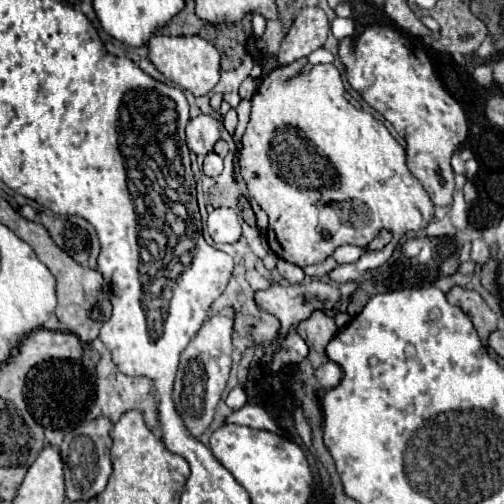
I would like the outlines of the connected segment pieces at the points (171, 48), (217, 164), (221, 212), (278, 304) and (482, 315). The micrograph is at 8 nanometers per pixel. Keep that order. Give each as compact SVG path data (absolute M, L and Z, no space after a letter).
M151 36L149 44L149 60L153 66L175 84L189 90L193 96L205 96L209 94L215 84L219 82L219 52L213 44L199 36Z
M215 152L207 154L205 162L203 162L203 172L213 178L213 176L219 176L221 170L223 170L223 158L219 154L215 154Z
M219 208L209 214L207 220L207 232L213 238L213 242L237 242L241 236L241 224L239 214L229 208Z
M309 282L303 286L271 284L269 288L255 292L255 302L279 318L283 334L289 326L295 326L301 320L309 318L313 310L329 310L337 298L339 290L325 282Z
M451 286L447 292L447 300L455 306L459 306L477 328L477 334L485 342L489 332L497 328L497 314L483 302L483 298L475 290L467 290L461 286Z

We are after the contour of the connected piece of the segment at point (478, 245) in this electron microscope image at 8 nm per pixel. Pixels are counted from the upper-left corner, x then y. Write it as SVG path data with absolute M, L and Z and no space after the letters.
M473 240L473 248L471 248L471 260L475 264L483 264L489 258L489 246L485 244L485 240Z

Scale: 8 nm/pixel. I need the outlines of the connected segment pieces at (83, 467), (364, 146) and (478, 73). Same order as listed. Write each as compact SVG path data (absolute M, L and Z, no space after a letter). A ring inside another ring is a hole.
M99 416L65 434L65 440L61 444L61 458L65 462L65 486L69 500L89 500L97 496L101 490L105 490L107 478L111 474L111 426L113 424L105 416Z
M307 58L295 60L295 62L289 64L289 66L279 66L279 68L275 68L269 76L265 76L265 78L261 80L257 92L255 92L253 98L251 98L251 120L249 120L247 130L245 130L245 134L243 134L243 140L241 140L243 146L241 146L241 150L239 150L239 176L245 180L247 190L249 190L249 196L251 196L253 200L257 200L257 204L259 204L259 206L267 212L267 216L269 216L267 242L269 242L271 250L273 250L279 258L283 258L283 260L287 260L287 262L291 262L291 264L297 264L297 266L309 266L309 264L321 264L327 256L333 254L335 248L339 248L339 246L343 246L343 244L367 244L367 242L371 242L371 240L377 236L379 230L385 228L385 230L389 230L389 232L393 234L393 240L389 242L389 248L391 248L391 250L389 250L389 256L391 256L393 250L395 250L395 246L397 246L397 242L401 240L401 236L403 236L407 230L421 230L421 228L425 228L425 226L433 220L433 212L435 212L435 210L433 210L433 204L431 204L429 196L425 194L423 186L419 184L419 180L407 170L407 166L405 166L405 148L389 134L389 130L383 126L383 122L375 120L369 112L355 110L355 108L345 100L345 96L343 96L343 94L345 94L345 88L343 88L339 70L337 70L333 64L315 64L315 66L311 66L311 70L309 70L307 74L303 74L303 66L305 66L305 64L307 64ZM343 200L357 200L357 202L365 204L365 206L369 208L369 212L359 212L357 216L353 216L353 220L351 220L349 226L339 224L337 232L335 232L329 240L325 240L325 238L321 236L321 230L317 230L317 228L319 228L319 218L317 218L317 214L319 214L321 202L337 204L337 202L343 202Z
M479 64L475 66L473 70L473 78L479 86L489 86L493 82L493 76L491 76L491 66L489 64Z

